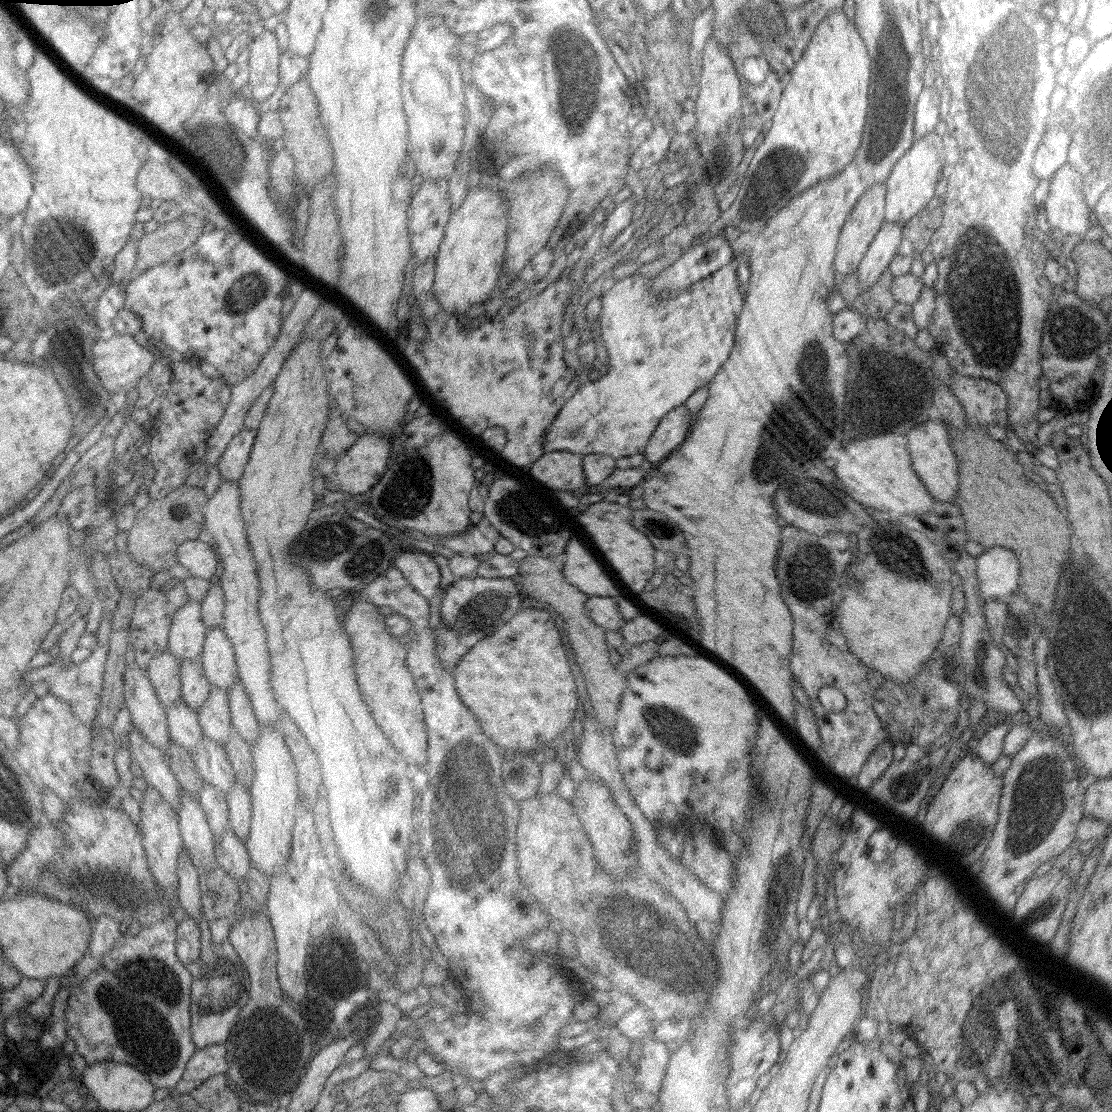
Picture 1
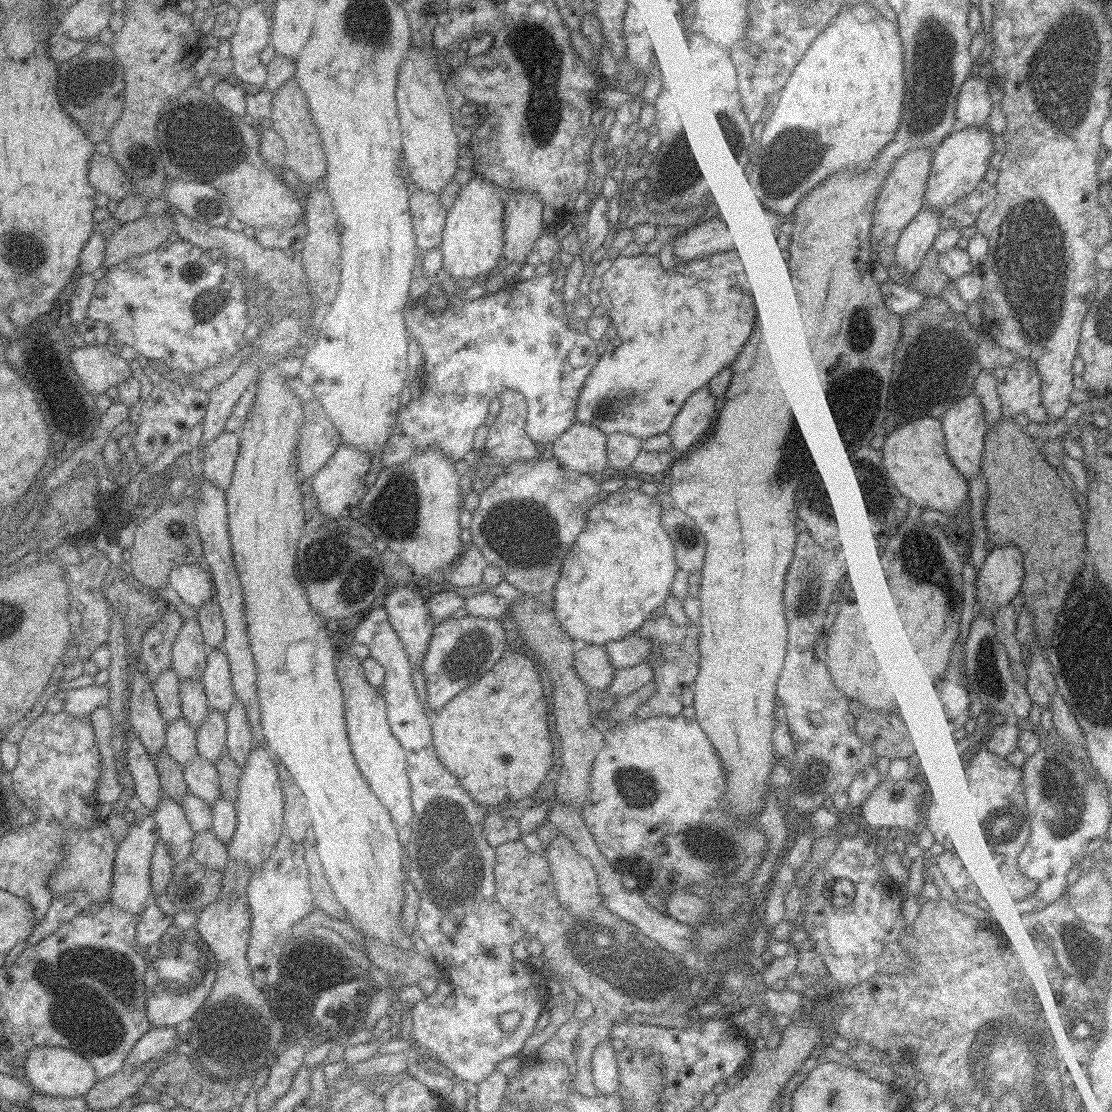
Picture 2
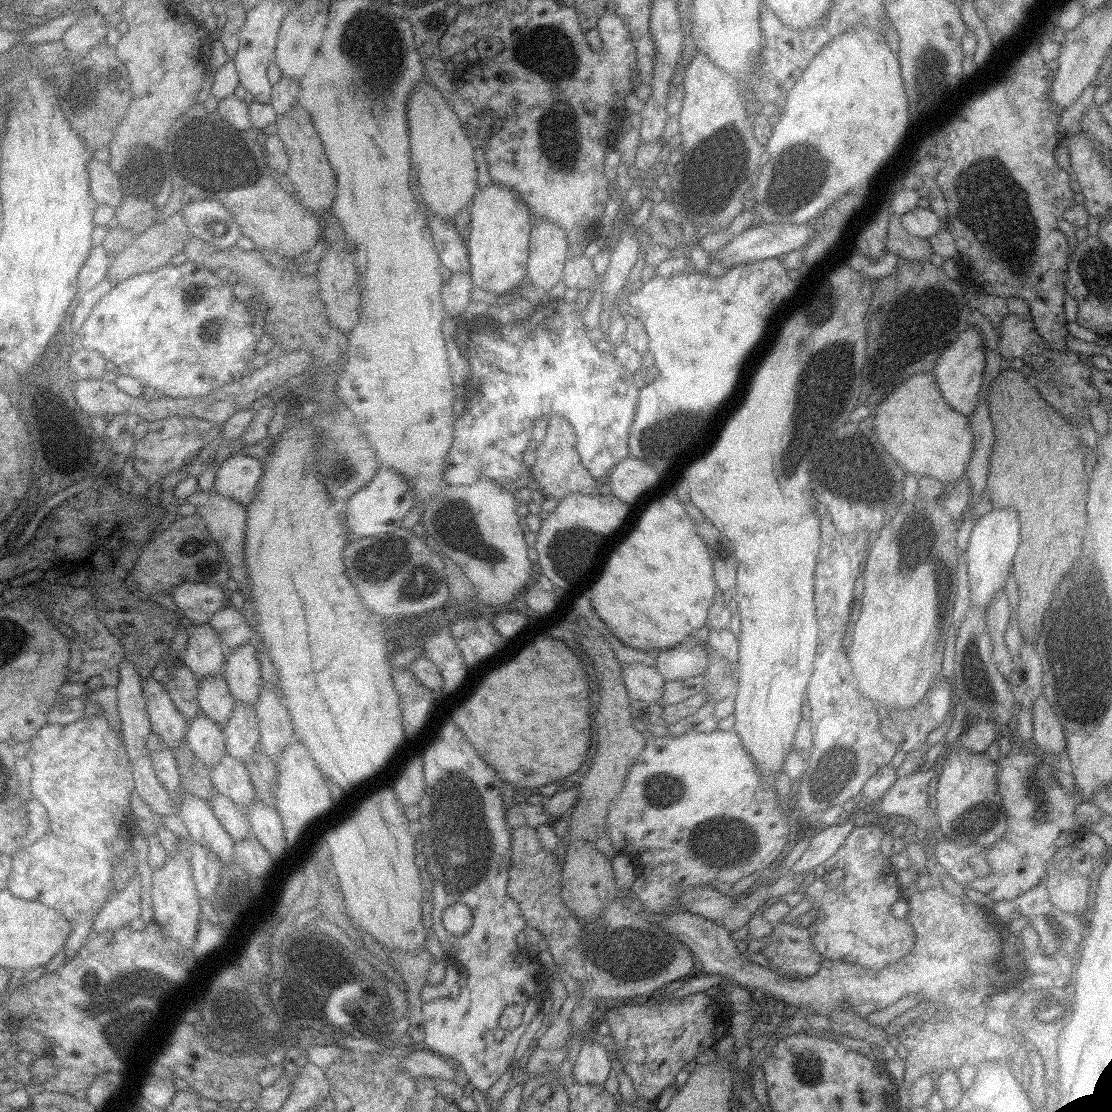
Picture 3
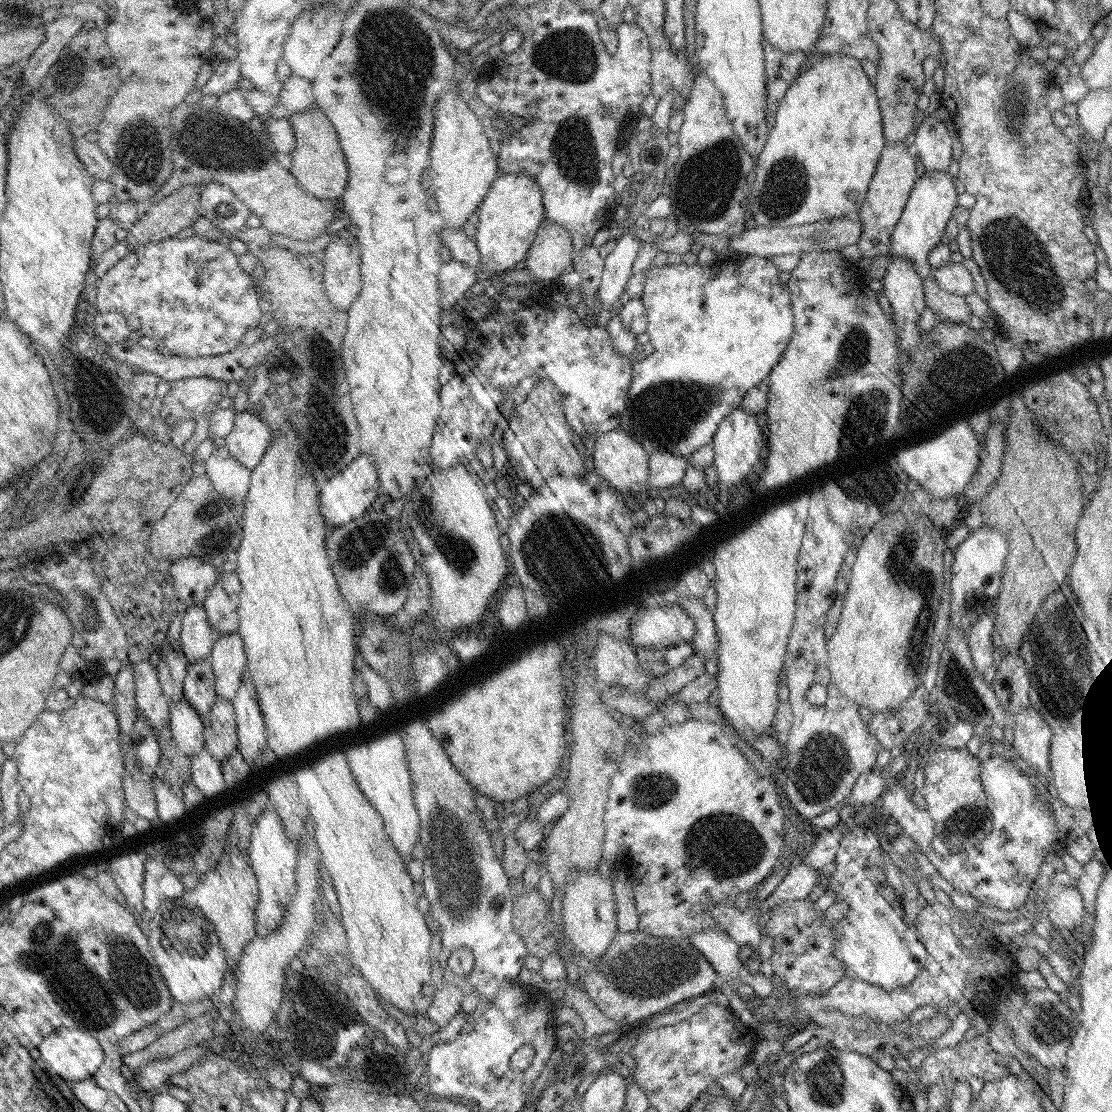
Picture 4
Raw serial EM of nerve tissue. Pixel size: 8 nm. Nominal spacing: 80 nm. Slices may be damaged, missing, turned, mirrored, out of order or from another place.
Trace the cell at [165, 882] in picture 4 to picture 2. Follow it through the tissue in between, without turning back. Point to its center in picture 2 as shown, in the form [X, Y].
[151, 925]

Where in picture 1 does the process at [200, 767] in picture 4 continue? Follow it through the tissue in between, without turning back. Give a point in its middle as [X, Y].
[213, 765]

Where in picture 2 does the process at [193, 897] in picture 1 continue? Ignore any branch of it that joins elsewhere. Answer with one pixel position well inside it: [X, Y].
[161, 867]

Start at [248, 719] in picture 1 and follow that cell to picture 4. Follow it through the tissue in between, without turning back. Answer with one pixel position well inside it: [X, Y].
[250, 730]

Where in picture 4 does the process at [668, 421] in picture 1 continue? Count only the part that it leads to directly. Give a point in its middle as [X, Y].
[738, 445]

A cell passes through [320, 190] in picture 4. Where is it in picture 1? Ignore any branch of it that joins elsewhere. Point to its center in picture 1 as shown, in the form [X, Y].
[313, 159]

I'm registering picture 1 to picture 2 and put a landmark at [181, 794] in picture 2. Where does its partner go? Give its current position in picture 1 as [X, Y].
[190, 772]

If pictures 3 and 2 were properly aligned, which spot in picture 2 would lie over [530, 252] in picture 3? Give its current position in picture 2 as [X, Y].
[503, 236]

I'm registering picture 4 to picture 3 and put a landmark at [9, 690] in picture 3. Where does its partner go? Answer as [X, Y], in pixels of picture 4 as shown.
[7, 676]

